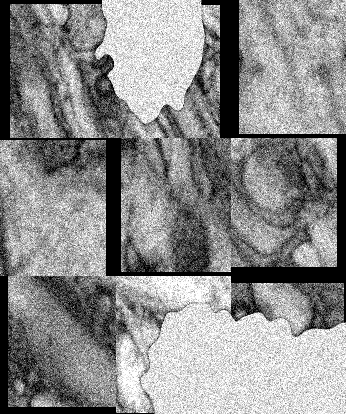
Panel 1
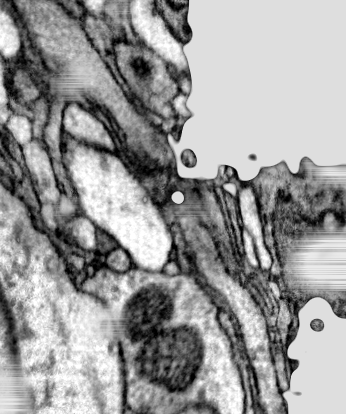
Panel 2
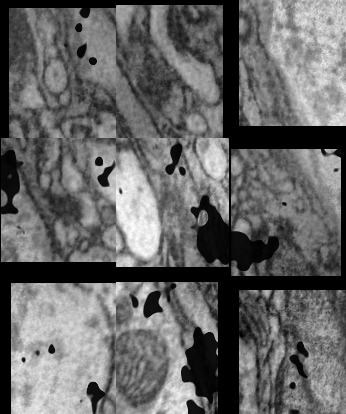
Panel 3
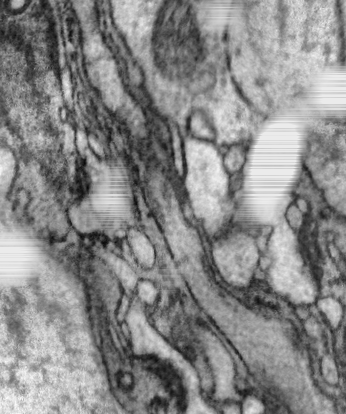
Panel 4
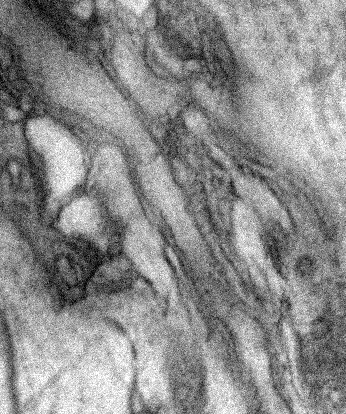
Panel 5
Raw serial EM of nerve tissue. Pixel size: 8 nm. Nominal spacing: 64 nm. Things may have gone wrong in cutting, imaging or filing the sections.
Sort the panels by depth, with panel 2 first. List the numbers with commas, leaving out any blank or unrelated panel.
2, 3, 4, 5, 1

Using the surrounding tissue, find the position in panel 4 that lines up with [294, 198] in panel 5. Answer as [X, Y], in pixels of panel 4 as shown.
[52, 218]

